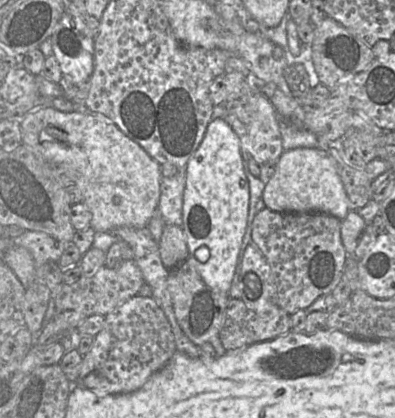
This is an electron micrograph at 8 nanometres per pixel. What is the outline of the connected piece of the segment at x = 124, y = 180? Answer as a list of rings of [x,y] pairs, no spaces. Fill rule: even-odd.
[[[50,105],[39,107],[32,112],[25,115],[19,120],[22,133],[22,144],[39,155],[43,160],[47,161],[53,166],[64,167],[71,174],[82,193],[82,202],[88,207],[92,215],[91,227],[96,232],[109,232],[116,228],[128,226],[135,228],[148,227],[148,223],[153,215],[158,211],[158,204],[160,198],[160,184],[162,173],[160,164],[158,164],[150,155],[135,141],[126,136],[114,122],[99,113],[87,111],[82,105],[78,105],[78,110],[74,112],[60,112],[51,107]]]

